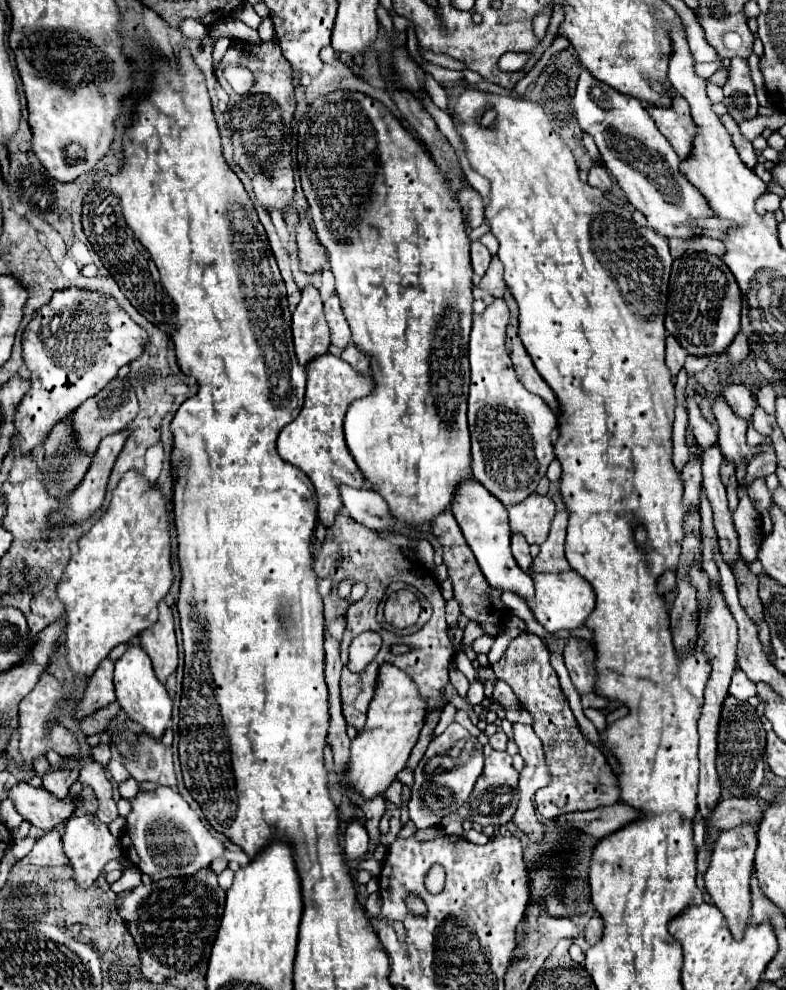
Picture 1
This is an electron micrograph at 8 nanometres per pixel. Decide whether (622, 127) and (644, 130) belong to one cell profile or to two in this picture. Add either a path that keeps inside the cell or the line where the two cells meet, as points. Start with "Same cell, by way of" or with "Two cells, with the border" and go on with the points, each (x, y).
Same cell, by way of (633, 129)

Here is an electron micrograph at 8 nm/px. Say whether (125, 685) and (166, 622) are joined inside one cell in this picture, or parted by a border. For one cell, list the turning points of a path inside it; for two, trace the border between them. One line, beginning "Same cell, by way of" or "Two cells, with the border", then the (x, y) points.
Two cells, with the border (136, 641), (139, 642), (139, 644), (142, 646), (142, 649), (150, 656), (154, 668), (154, 673), (156, 674), (156, 677), (164, 684)

